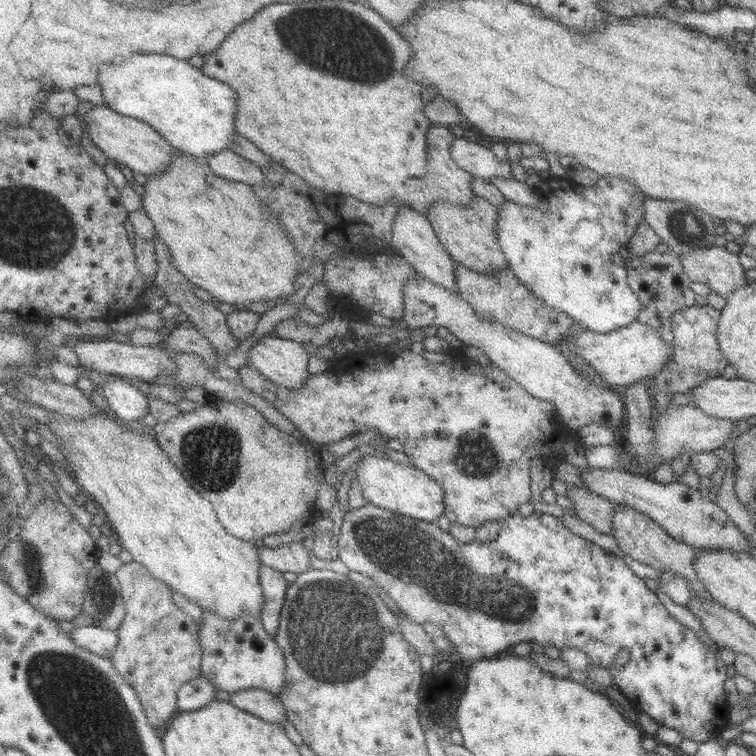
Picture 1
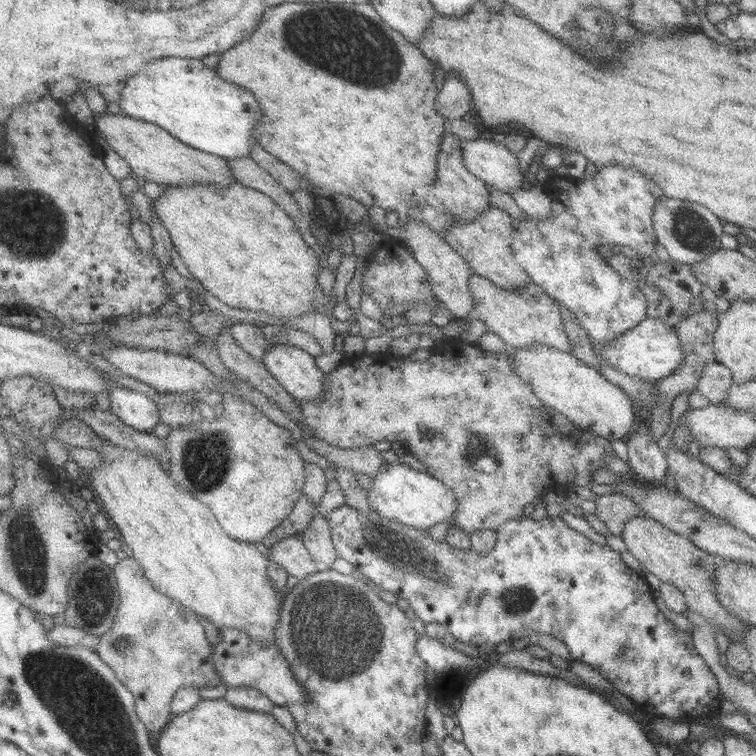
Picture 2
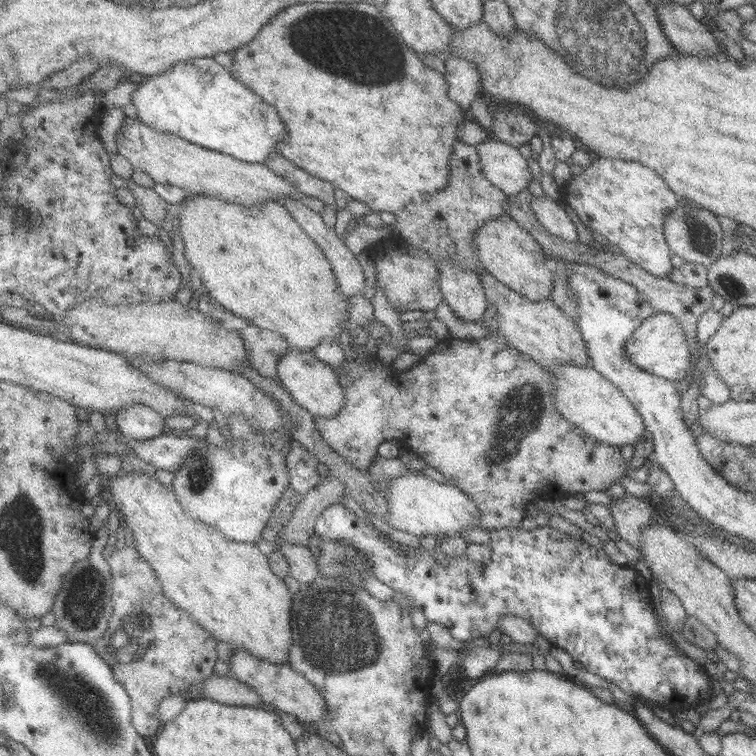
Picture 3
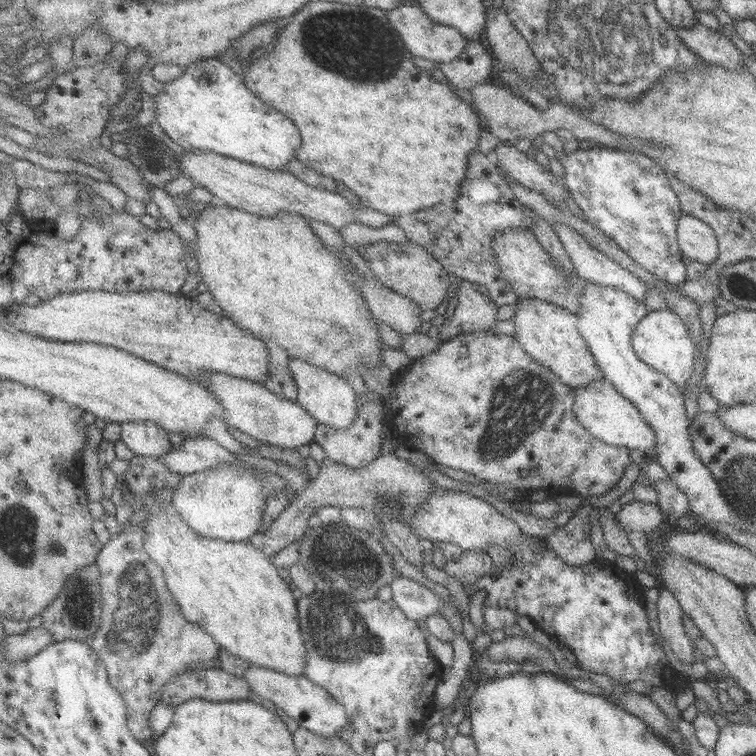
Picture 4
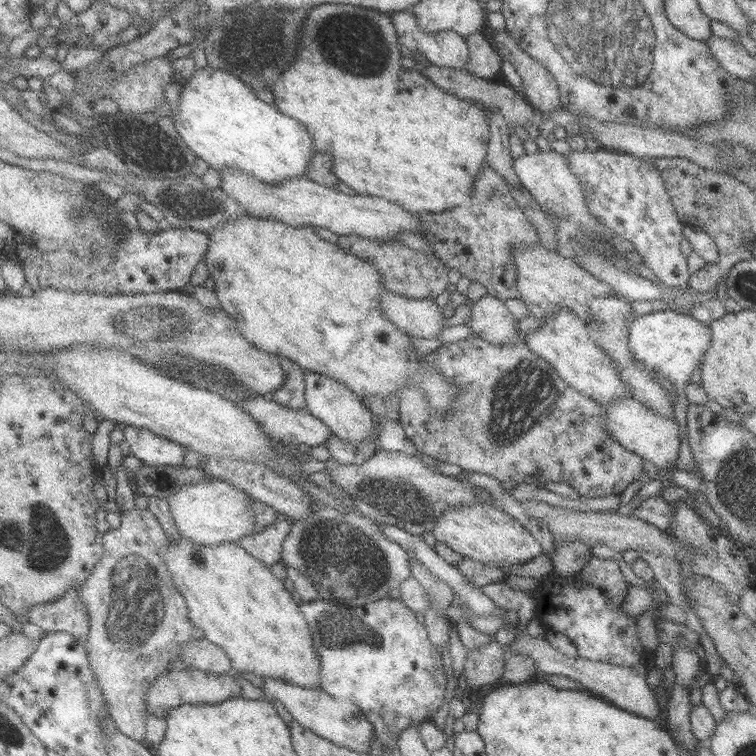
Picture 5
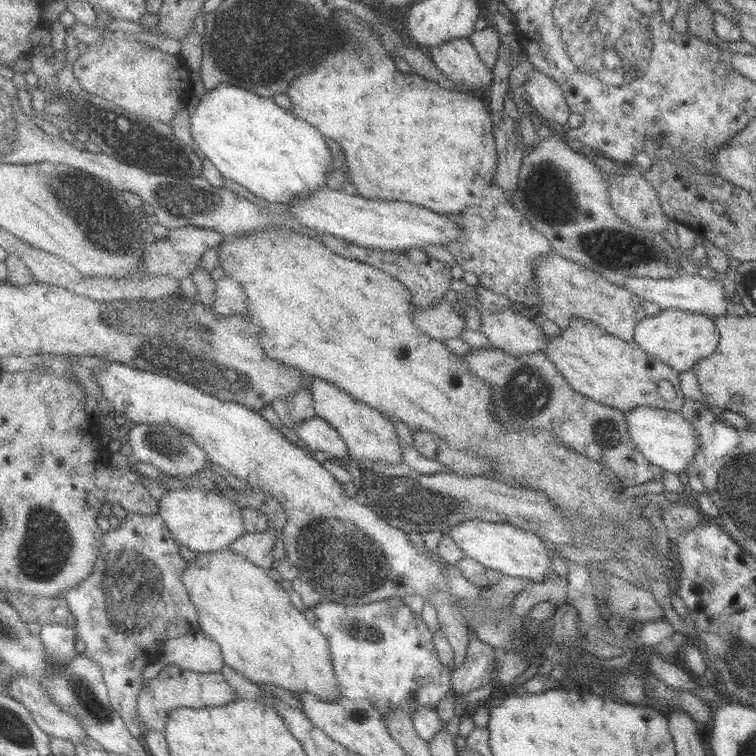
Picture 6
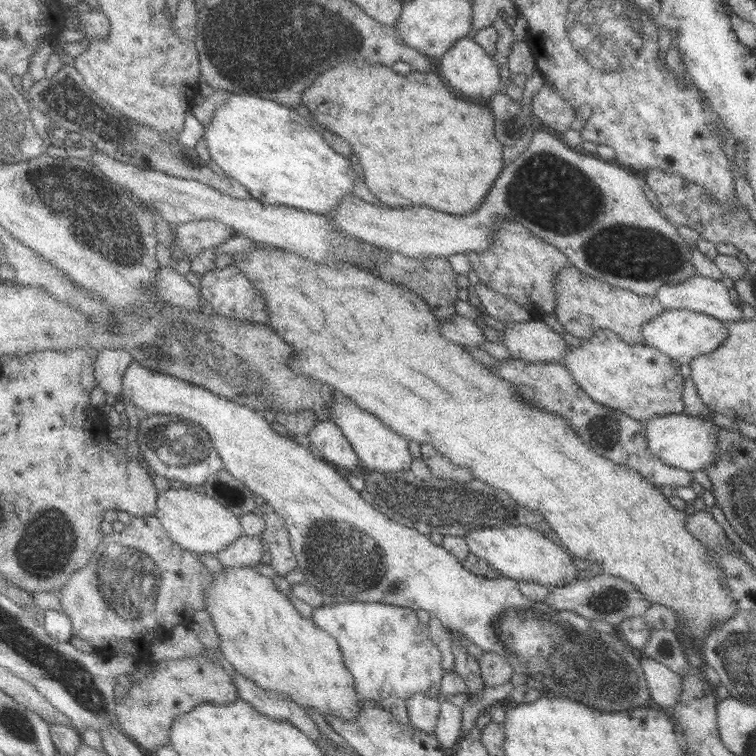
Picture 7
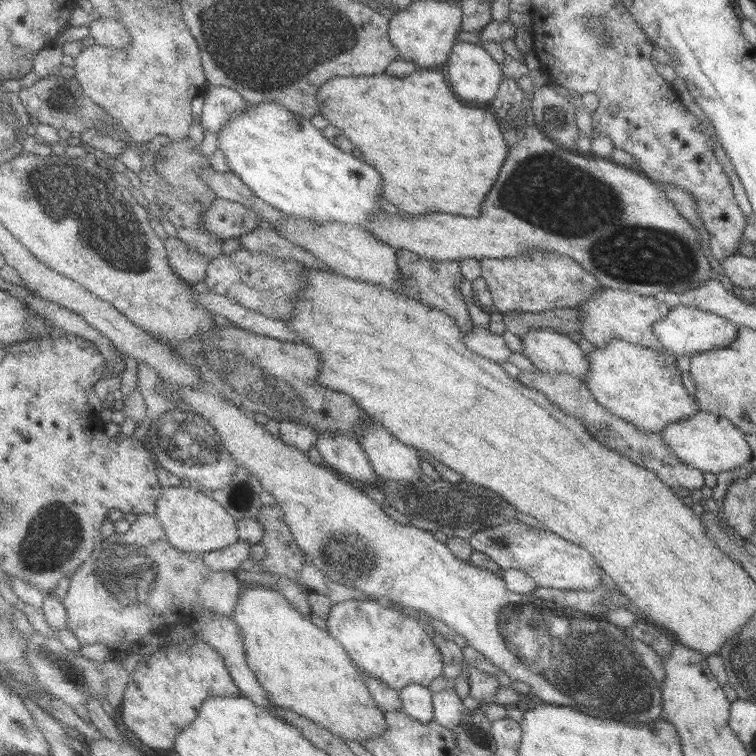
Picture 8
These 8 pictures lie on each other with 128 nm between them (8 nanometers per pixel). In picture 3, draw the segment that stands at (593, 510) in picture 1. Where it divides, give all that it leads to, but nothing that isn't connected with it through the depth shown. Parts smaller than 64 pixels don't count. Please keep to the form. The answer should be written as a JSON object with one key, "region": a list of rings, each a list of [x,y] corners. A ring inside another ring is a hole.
{"region":[[[626,494],[621,498],[612,498],[611,505],[608,507],[612,513],[617,534],[639,551],[642,529],[653,522],[654,505],[646,498]]]}

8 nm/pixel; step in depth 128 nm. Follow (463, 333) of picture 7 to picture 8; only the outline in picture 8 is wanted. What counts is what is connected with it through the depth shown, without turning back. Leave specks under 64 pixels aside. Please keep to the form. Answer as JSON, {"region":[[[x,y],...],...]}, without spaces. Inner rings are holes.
{"region":[[[474,327],[471,331],[466,331],[465,336],[464,343],[477,354],[496,362],[510,362],[512,351],[503,335],[487,328]]]}

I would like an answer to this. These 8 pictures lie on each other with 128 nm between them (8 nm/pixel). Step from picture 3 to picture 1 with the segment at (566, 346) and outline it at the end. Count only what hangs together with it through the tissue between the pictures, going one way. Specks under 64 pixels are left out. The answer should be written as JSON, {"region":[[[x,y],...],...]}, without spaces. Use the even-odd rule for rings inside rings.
{"region":[[[460,263],[458,287],[463,297],[475,306],[482,318],[507,324],[518,332],[526,333],[528,336],[554,346],[566,337],[570,326],[575,325],[575,320],[571,316],[544,304],[544,301],[524,287],[519,278],[508,268],[504,268],[500,274],[486,276]]]}

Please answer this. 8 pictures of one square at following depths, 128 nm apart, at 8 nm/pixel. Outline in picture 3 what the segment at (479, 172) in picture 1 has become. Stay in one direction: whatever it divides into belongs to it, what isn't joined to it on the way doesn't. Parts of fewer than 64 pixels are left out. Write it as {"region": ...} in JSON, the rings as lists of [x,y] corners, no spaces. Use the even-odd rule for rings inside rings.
{"region":[[[498,138],[478,145],[485,175],[509,195],[517,195],[526,189],[532,179],[529,160],[524,159],[518,148]]]}

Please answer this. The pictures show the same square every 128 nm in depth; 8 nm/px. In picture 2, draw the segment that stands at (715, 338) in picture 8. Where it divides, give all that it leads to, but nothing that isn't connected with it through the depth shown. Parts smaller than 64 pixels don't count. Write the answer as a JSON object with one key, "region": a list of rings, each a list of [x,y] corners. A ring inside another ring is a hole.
{"region":[[[648,316],[634,328],[602,346],[596,346],[593,351],[597,357],[602,357],[616,370],[646,382],[655,382],[670,376],[684,360],[684,350],[680,345],[678,334],[675,333],[675,327]]]}

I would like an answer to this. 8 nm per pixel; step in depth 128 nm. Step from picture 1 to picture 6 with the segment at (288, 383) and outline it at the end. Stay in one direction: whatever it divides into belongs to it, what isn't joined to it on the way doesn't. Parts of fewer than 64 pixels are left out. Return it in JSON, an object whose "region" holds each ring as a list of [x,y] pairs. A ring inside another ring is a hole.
{"region":[[[315,377],[311,384],[318,416],[333,424],[348,441],[354,458],[398,464],[405,461],[402,439],[398,436],[398,426],[393,424],[386,414],[358,400],[352,393],[340,388],[332,381]]]}

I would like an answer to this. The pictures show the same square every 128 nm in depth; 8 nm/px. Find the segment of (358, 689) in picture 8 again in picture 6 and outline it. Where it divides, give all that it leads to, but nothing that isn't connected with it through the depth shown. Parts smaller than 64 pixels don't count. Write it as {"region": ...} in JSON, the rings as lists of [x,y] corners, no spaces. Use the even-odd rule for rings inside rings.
{"region":[[[232,549],[213,553],[198,553],[182,575],[200,613],[202,630],[222,645],[225,659],[230,667],[257,684],[268,684],[295,692],[312,692],[320,700],[337,701],[342,694],[338,688],[332,647],[328,637],[298,610],[278,580],[274,580],[268,569],[257,565],[244,553]]]}

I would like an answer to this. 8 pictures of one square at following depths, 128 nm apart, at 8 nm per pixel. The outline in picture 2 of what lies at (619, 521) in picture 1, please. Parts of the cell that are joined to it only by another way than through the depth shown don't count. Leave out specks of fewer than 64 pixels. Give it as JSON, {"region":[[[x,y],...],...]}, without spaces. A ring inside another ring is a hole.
{"region":[[[648,516],[627,520],[621,537],[627,546],[627,552],[640,562],[646,572],[651,572],[661,581],[674,584],[684,594],[688,609],[704,616],[709,623],[716,625],[718,630],[732,632],[733,635],[744,634],[746,623],[724,608],[711,589],[711,578],[718,564],[715,556]]]}

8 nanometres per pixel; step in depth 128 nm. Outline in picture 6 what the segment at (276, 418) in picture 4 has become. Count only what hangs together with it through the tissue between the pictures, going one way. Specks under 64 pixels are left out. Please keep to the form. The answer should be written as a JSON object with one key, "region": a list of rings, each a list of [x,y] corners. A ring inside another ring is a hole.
{"region":[[[316,416],[310,420],[296,423],[295,432],[309,450],[328,452],[336,461],[350,460],[351,450],[348,441],[325,418]]]}

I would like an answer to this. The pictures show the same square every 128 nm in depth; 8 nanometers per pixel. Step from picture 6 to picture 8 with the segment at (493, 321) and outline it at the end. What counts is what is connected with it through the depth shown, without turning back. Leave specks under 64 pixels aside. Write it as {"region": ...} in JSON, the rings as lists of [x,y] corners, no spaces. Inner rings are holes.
{"region":[[[538,327],[522,337],[522,346],[522,355],[540,371],[567,372],[584,384],[587,381],[588,354],[566,333]]]}

